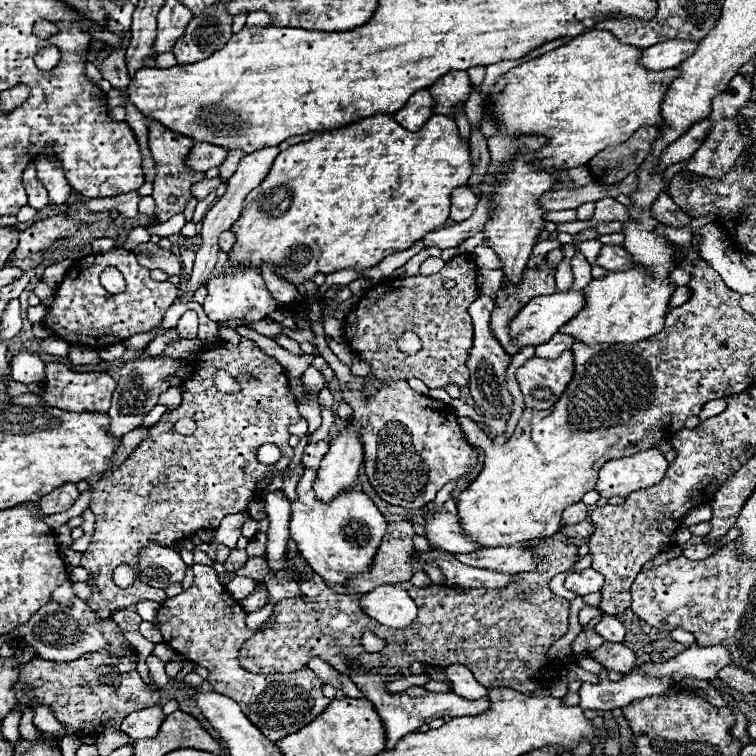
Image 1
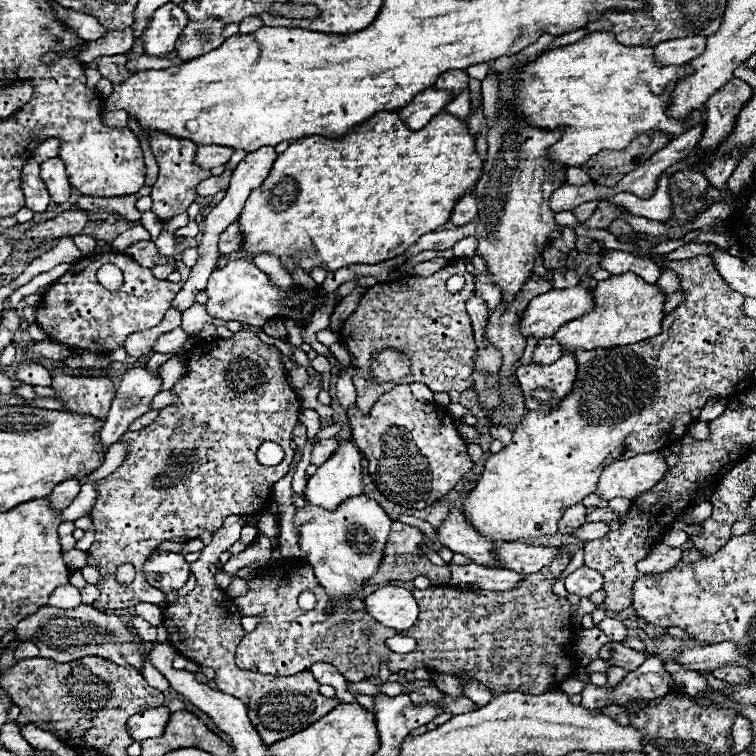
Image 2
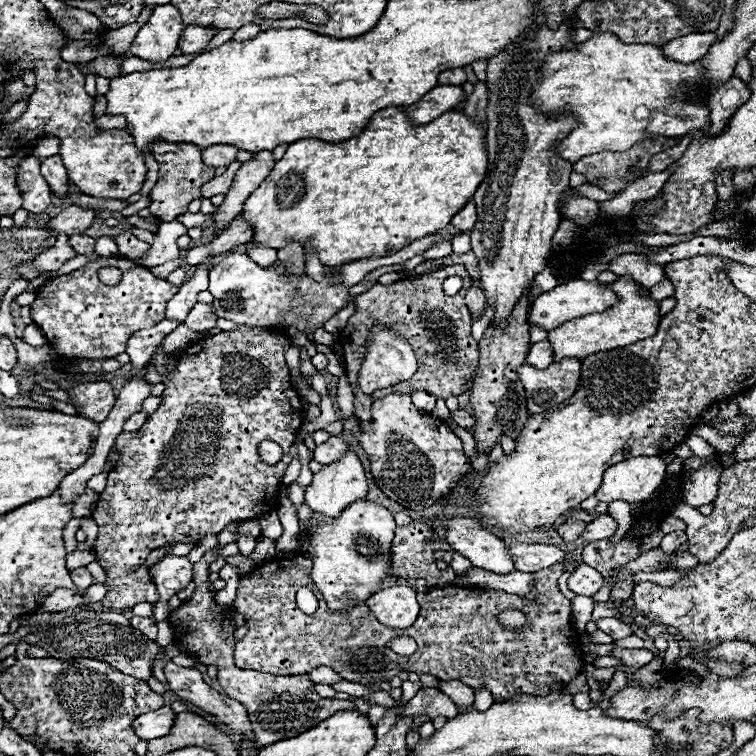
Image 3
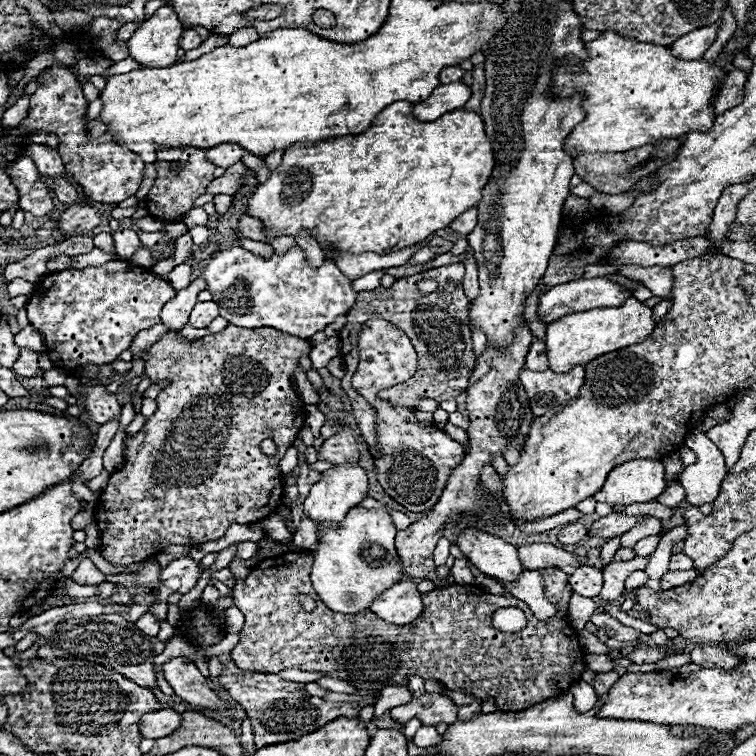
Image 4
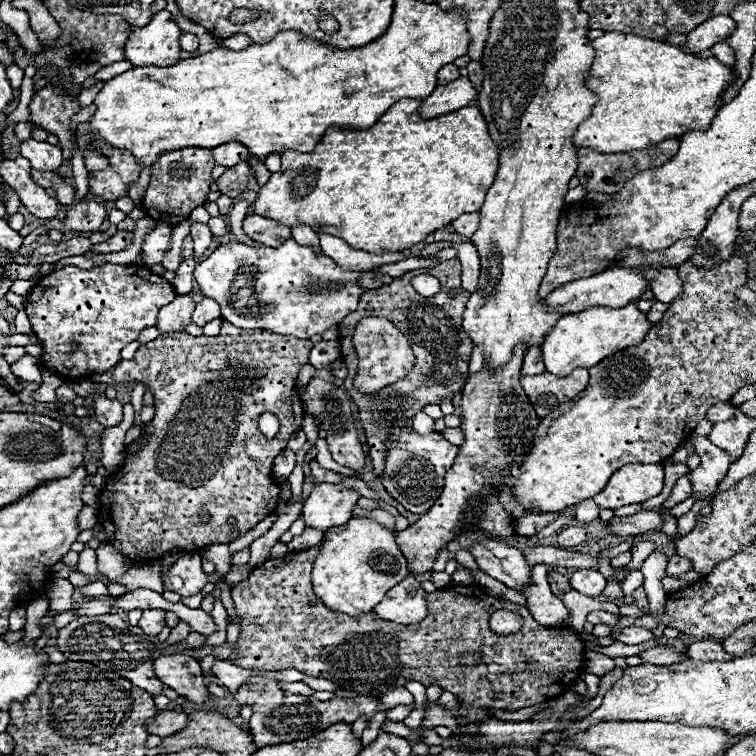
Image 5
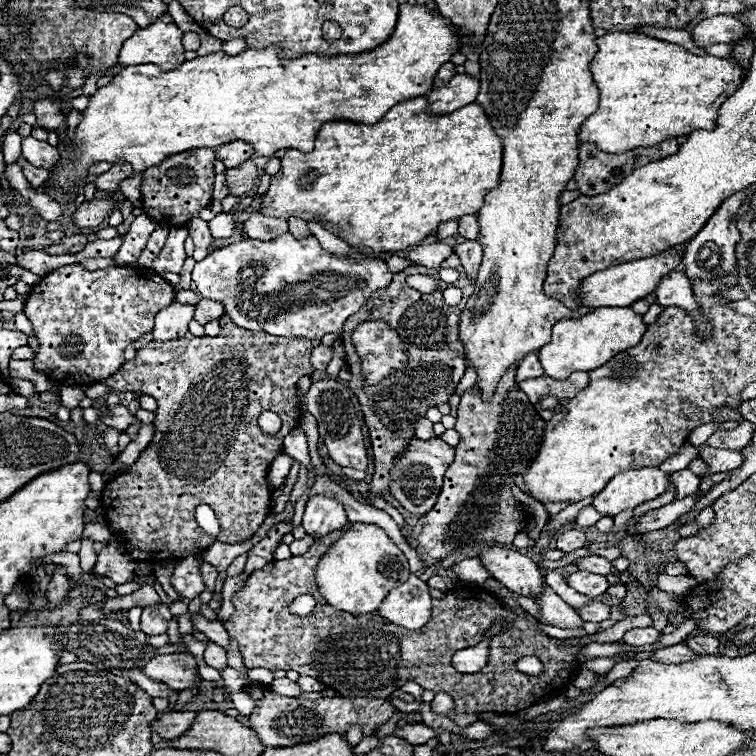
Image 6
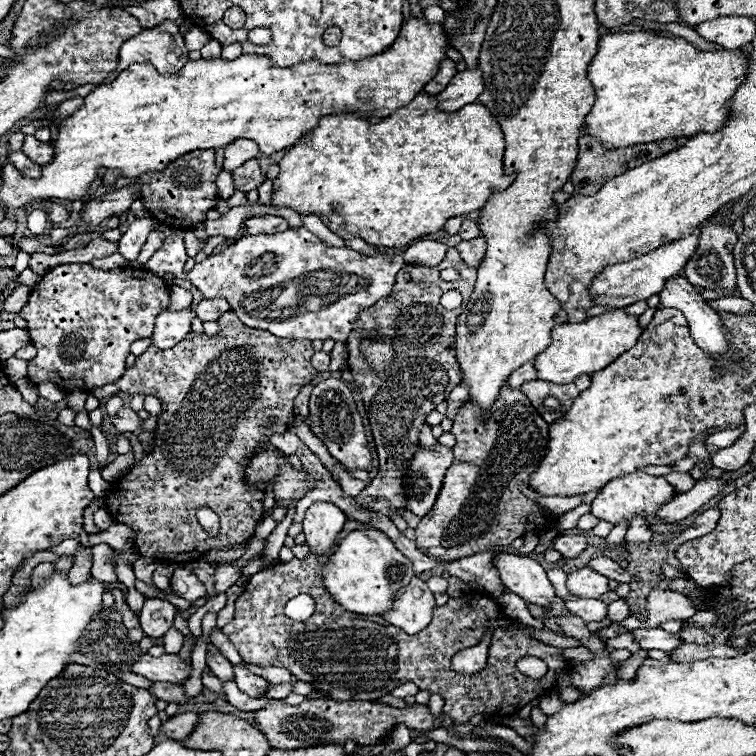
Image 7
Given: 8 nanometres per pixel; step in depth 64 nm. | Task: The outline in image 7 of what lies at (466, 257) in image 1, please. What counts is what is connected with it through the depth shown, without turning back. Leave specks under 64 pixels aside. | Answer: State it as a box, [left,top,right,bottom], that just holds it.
[346,248,476,514]

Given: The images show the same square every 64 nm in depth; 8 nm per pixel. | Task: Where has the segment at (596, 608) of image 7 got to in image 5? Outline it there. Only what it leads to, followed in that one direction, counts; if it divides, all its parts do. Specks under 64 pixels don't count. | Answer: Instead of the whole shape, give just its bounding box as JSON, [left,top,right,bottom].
[588,610,616,630]

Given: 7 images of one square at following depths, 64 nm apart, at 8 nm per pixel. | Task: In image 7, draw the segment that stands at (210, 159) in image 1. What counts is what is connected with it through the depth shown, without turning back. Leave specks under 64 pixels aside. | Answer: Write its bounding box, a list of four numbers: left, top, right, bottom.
[224,140,260,172]

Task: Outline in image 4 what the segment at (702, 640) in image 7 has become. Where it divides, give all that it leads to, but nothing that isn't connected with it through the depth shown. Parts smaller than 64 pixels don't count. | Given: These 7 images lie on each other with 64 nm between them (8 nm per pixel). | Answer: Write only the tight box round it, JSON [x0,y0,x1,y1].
[692,644,740,670]

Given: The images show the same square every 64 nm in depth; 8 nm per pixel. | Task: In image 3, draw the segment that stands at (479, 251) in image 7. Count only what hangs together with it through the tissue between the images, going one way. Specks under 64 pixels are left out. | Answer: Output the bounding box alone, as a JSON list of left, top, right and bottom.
[466,286,486,322]

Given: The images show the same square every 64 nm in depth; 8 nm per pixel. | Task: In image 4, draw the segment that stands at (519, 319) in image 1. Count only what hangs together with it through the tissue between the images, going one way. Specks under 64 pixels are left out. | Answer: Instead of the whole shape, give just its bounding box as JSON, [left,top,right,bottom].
[538,276,632,324]

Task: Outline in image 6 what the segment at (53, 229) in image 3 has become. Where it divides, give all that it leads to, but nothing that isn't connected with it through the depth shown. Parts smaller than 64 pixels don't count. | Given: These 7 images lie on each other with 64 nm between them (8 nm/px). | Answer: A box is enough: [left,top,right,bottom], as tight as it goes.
[70,198,118,228]

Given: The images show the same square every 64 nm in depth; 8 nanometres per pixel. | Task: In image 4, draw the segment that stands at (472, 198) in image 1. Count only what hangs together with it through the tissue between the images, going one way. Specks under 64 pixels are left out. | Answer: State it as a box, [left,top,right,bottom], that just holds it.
[450,208,476,236]

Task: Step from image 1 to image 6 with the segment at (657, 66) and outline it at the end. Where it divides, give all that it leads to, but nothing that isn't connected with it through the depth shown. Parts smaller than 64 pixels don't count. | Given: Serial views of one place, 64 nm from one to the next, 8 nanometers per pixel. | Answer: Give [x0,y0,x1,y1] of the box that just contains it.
[692,16,744,48]

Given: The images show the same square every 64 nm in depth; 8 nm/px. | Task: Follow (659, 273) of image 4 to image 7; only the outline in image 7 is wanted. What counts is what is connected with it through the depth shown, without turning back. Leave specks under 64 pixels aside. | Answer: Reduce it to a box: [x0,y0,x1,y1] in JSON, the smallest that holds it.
[660,276,730,356]

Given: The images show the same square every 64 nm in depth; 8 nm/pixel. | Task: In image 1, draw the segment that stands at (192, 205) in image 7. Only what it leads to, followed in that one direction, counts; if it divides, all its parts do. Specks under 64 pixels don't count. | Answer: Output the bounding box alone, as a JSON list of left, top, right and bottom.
[148,120,206,222]

